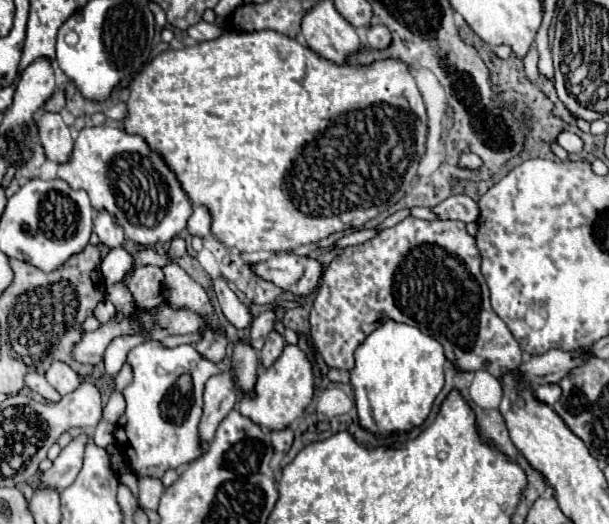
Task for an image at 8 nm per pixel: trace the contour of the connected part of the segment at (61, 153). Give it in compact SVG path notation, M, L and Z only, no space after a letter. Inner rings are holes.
M42 113L38 117L38 135L46 157L54 163L68 163L74 149L74 139L68 125L58 113Z

